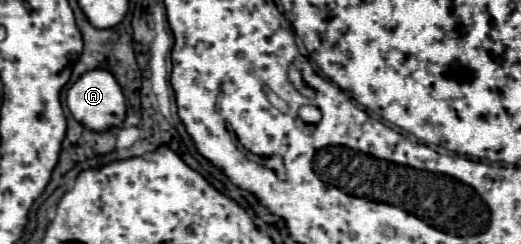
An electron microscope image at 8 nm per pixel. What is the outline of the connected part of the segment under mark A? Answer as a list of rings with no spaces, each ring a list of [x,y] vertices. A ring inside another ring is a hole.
[[[94,69],[84,73],[70,89],[68,89],[68,97],[66,97],[68,109],[74,115],[74,119],[84,125],[88,131],[108,131],[112,127],[120,127],[126,119],[126,99],[124,93],[120,89],[120,85],[116,83],[114,75],[106,69]]]

